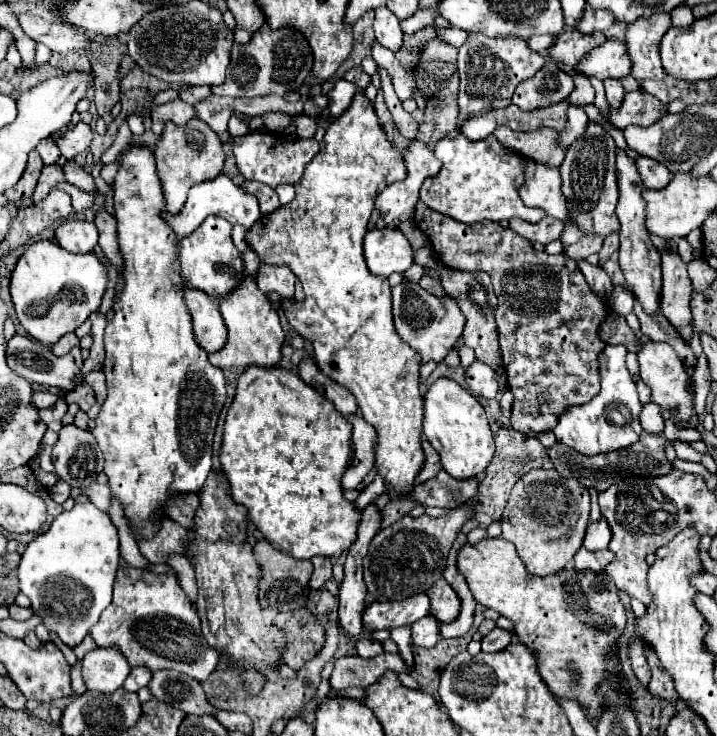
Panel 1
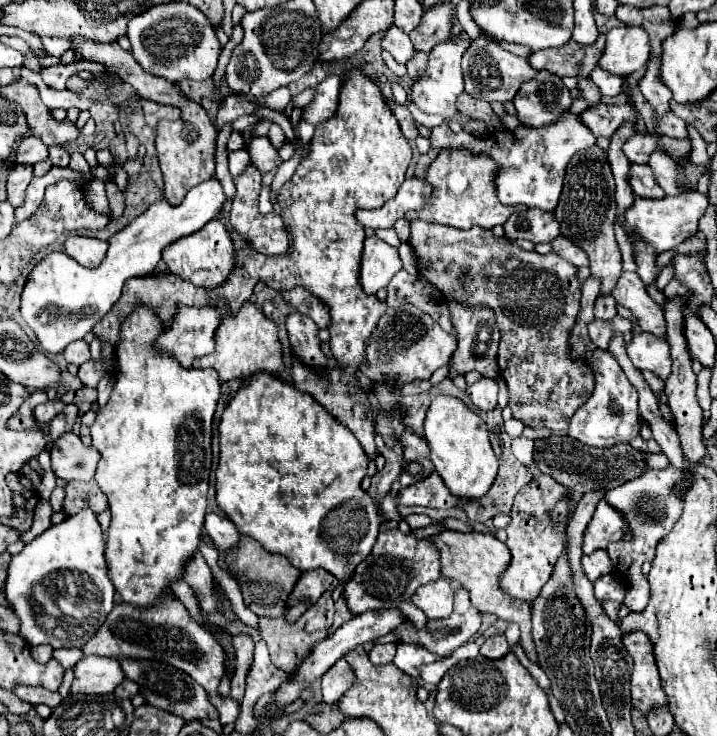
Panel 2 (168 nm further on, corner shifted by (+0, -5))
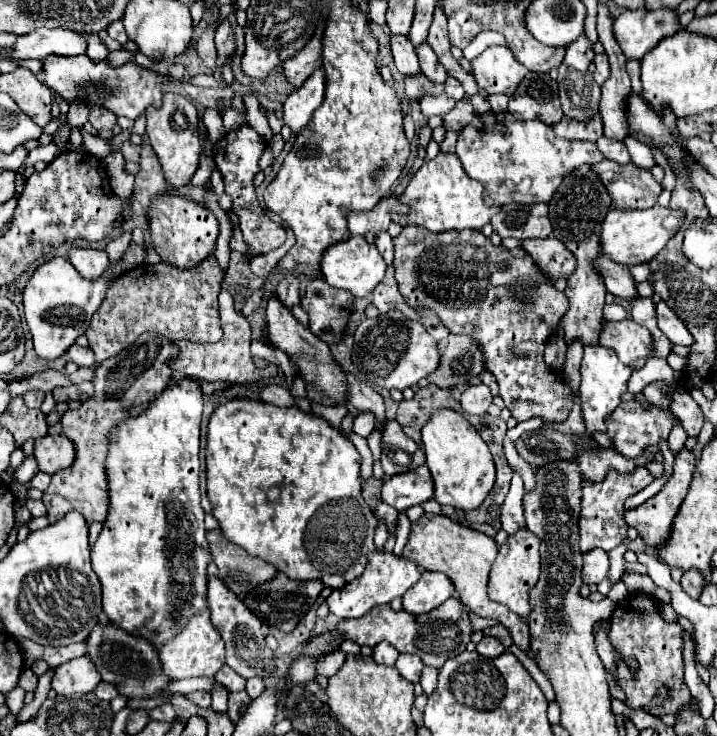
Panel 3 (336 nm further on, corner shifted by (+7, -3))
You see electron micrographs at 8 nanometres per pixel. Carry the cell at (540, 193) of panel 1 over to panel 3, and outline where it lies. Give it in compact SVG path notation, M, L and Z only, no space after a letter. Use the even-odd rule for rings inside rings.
M482 113L458 133L456 155L464 163L468 177L484 185L486 205L524 203L534 205L538 201L548 203L564 177L574 173L580 165L602 161L598 147L586 141L562 141L556 137L550 125L542 121L518 121L512 113Z

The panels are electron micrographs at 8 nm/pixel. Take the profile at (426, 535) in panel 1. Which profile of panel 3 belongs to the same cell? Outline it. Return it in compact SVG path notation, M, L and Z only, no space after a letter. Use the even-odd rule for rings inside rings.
M376 549L370 555L370 565L366 565L366 573L362 573L362 577L358 577L358 581L350 581L350 585L344 585L342 589L332 591L328 595L328 599L326 599L328 609L330 609L330 613L334 613L340 619L364 617L366 613L372 611L372 607L384 605L396 597L402 597L418 581L418 577L420 577L420 571L414 565L414 561L406 561L404 557L396 557L392 553Z

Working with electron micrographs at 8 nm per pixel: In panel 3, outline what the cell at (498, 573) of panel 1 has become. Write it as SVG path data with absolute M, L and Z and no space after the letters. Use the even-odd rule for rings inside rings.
M424 513L418 521L412 523L408 543L402 549L402 557L414 561L418 567L444 573L452 581L452 585L456 589L456 597L470 611L474 611L480 617L498 619L502 625L508 627L514 643L524 651L530 645L528 625L516 613L510 613L510 609L506 609L504 605L490 601L488 593L486 593L488 573L490 573L490 567L496 559L496 553L498 553L498 547L496 547L496 541L492 537L488 537L480 531L474 531L470 527L464 527L446 515L434 515L434 513Z

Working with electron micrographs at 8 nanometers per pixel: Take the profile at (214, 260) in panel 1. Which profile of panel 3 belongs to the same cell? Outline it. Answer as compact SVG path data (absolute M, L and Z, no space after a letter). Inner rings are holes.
M160 195L148 205L148 227L150 227L150 243L158 251L164 263L170 263L178 269L190 269L190 265L198 265L202 257L212 255L218 239L218 221L212 211L194 203L188 197Z

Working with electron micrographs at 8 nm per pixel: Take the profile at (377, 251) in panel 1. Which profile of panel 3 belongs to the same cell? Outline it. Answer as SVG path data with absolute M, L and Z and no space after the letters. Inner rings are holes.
M348 237L346 241L338 241L330 245L322 253L322 261L320 261L322 279L326 279L330 287L350 291L354 297L366 297L368 293L372 293L372 289L382 281L384 271L386 271L386 263L382 255L378 253L376 245L366 243L364 237Z

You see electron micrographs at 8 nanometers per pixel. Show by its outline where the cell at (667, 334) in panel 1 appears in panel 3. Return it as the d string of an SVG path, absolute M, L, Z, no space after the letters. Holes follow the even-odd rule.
M600 255L592 265L600 273L600 277L604 279L606 289L610 293L614 293L616 297L620 297L622 301L634 299L638 295L636 293L636 281L628 273L628 267L614 265L614 261L610 261L606 255Z

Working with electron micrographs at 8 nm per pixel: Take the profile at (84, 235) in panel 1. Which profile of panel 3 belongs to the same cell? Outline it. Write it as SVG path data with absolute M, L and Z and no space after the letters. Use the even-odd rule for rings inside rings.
M72 249L70 263L84 279L98 281L108 269L108 255L104 251L94 251L94 249Z

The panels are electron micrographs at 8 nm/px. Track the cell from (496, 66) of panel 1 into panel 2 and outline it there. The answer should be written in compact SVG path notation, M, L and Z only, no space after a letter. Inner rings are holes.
M485 35L477 37L463 55L465 93L469 93L473 99L481 99L481 101L487 101L487 103L513 101L519 87L525 81L531 81L535 75L537 75L537 69L533 69L527 59L511 55L499 43L485 39Z

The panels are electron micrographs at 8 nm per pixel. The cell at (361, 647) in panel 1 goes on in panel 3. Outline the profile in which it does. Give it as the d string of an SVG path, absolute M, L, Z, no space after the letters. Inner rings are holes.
M382 643L374 647L374 661L378 661L380 665L394 665L398 655L400 653L390 643Z

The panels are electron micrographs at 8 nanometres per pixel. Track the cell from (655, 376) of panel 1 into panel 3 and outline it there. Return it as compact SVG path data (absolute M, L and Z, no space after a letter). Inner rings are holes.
M632 319L624 321L604 321L598 343L610 347L618 353L620 361L630 365L630 361L648 357L652 353L652 335L646 327L634 323Z

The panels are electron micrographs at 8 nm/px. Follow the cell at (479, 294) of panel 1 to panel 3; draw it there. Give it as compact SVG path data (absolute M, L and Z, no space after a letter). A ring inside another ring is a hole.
M450 335L438 343L438 351L440 365L428 381L440 389L452 389L460 383L468 385L484 369L482 351L470 341L470 337Z

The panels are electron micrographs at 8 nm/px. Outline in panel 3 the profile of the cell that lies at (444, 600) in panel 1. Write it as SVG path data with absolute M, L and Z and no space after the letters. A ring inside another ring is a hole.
M424 571L414 587L404 593L404 611L412 615L424 615L440 607L448 597L454 595L450 579L436 571Z

